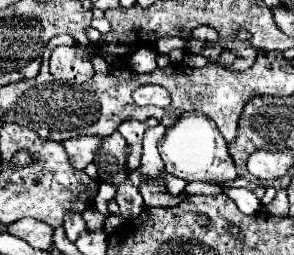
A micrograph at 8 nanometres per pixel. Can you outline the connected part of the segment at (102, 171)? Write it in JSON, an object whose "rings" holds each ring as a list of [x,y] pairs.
{"rings":[[[119,131],[107,135],[99,149],[97,149],[97,159],[93,161],[99,167],[99,179],[103,181],[113,181],[115,185],[121,185],[127,175],[123,171],[125,167],[125,145],[127,141],[121,137]]]}

